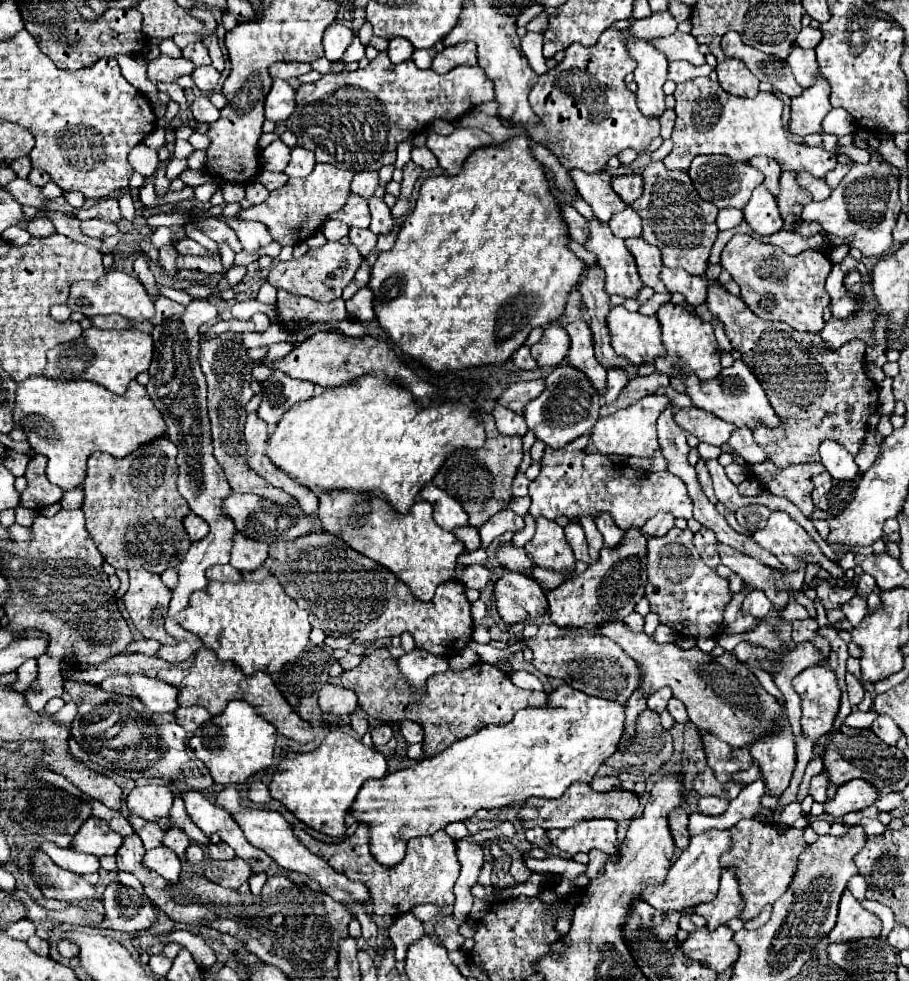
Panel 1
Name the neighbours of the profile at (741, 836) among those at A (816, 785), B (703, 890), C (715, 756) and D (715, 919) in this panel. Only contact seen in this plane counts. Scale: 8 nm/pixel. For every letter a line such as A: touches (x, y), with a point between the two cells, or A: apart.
A: apart
B: touches (728, 850)
C: apart
D: touches (738, 887)

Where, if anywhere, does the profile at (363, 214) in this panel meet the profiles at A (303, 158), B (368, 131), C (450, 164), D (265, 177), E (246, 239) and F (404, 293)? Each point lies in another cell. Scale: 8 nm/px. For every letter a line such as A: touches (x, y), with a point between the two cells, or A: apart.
A: apart
B: apart
C: apart
D: apart
E: apart
F: apart

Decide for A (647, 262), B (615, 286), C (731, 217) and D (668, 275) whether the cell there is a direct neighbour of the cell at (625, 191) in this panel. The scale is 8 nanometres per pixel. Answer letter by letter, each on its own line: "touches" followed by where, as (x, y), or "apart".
A: apart
B: apart
C: apart
D: apart

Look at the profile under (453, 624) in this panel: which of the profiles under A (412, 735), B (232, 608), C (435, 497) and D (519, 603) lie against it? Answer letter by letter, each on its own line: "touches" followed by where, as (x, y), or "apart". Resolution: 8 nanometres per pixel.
A: apart
B: touches (293, 599)
C: apart
D: apart

